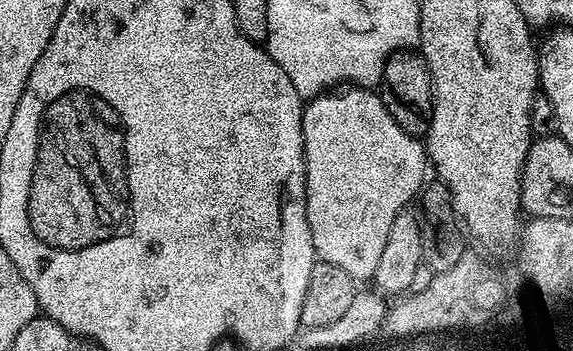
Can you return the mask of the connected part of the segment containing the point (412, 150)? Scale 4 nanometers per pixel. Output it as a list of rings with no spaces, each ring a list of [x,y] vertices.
[[[369,87],[326,91],[312,98],[302,108],[301,114],[305,144],[305,206],[316,260],[347,271],[354,282],[368,282],[375,275],[375,267],[379,267],[379,258],[387,244],[391,223],[395,223],[395,215],[402,213],[408,206],[405,204],[412,197],[414,200],[426,184],[425,146],[391,119],[391,111],[387,111],[381,101],[380,92]]]

